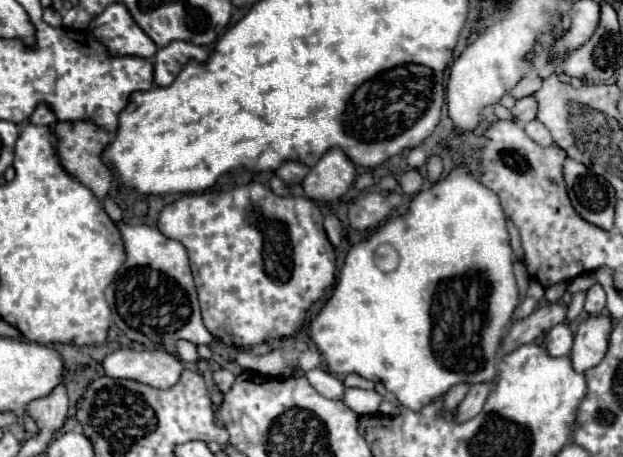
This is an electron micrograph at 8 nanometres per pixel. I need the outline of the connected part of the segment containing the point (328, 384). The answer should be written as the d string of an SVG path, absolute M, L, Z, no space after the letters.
M321 367L313 369L313 387L317 389L317 393L321 393L323 397L333 399L333 401L341 401L343 393L345 393L345 387L343 387L341 379L331 375L331 373L327 373Z

